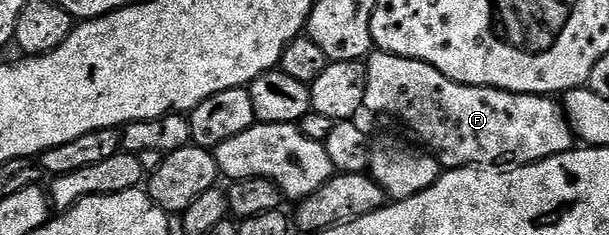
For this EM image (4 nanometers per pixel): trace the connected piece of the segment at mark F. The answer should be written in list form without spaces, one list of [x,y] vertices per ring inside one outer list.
[[[379,50],[373,51],[367,57],[366,63],[368,69],[365,109],[376,116],[389,116],[390,119],[405,124],[421,140],[419,143],[440,163],[441,169],[536,164],[573,147],[574,133],[568,123],[568,117],[564,115],[561,101],[552,96],[535,96],[525,92],[507,92],[501,88],[459,84],[446,78],[446,74],[434,70],[434,66],[426,62]]]

